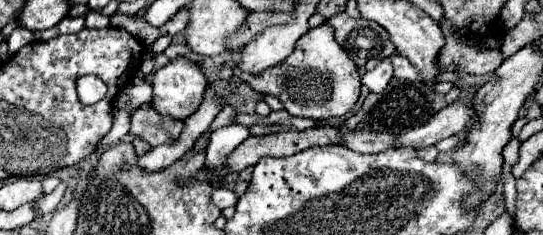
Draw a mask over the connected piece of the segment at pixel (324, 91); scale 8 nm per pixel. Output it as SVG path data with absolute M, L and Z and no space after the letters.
M327 22L305 32L297 40L295 50L277 66L267 68L257 76L241 72L235 66L233 76L243 80L245 84L249 84L253 90L261 94L277 96L283 108L291 116L313 118L313 120L327 120L333 116L343 116L357 102L359 88L361 88L361 76L357 72L355 62L351 62L347 52L335 42L333 28Z

